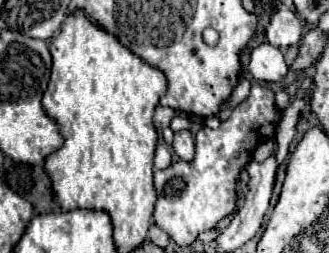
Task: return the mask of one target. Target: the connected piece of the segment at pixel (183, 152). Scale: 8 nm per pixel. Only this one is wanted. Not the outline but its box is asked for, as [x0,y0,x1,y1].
[172,131,194,161]

